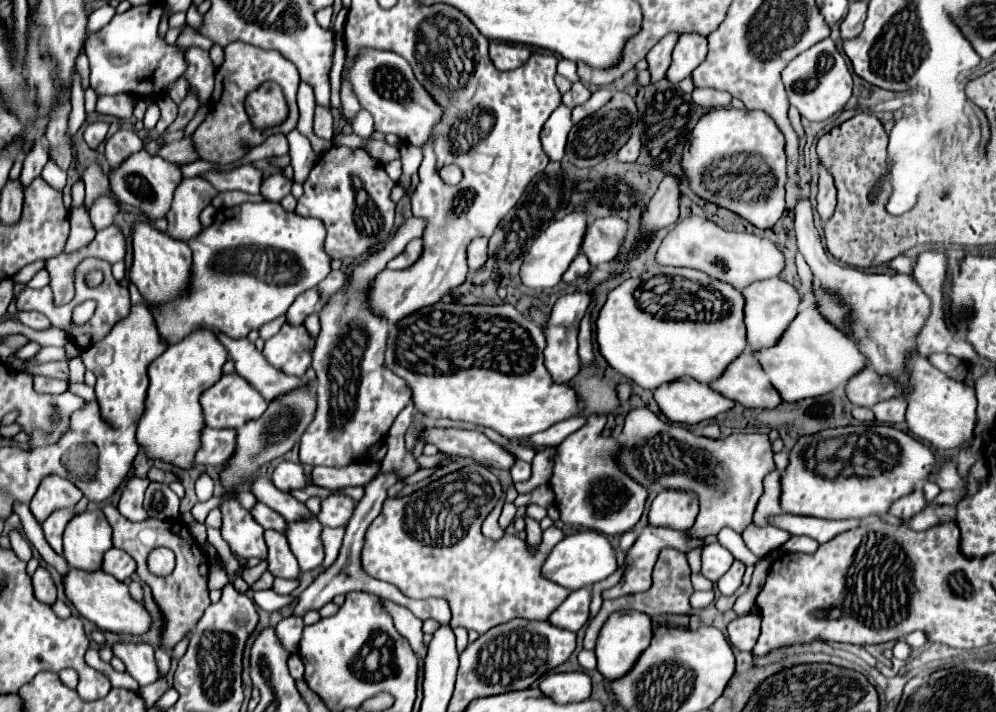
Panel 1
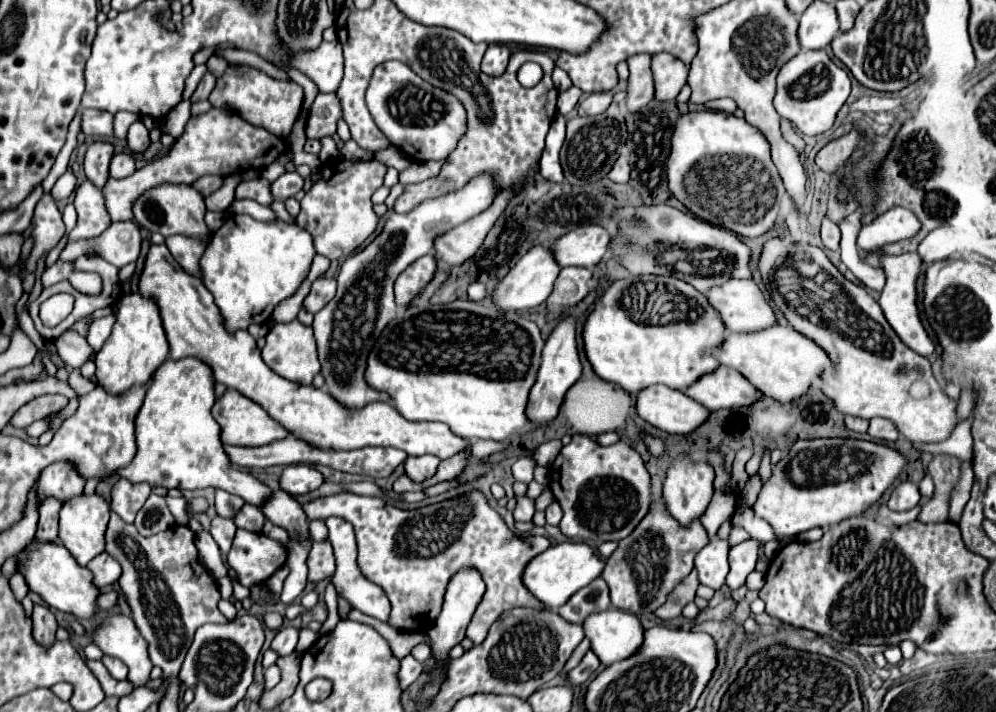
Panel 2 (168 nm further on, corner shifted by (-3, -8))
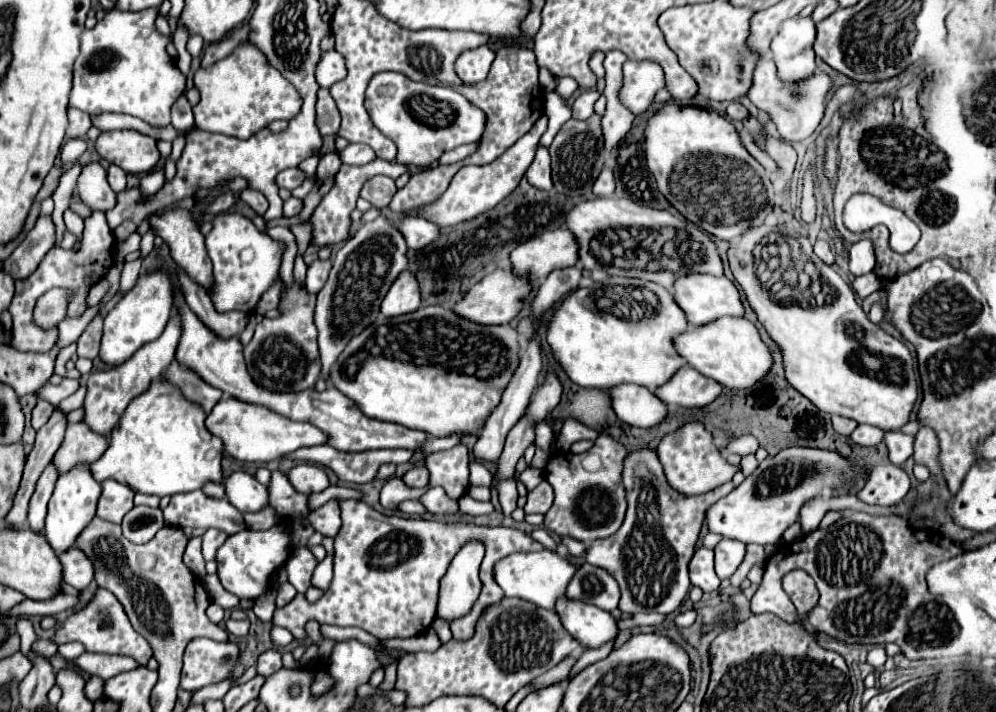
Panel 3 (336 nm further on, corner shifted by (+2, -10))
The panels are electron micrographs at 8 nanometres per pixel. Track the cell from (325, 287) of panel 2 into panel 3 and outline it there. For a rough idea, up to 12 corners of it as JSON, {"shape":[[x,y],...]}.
{"shape":[[315,260],[305,288],[319,294],[331,272],[331,260]]}

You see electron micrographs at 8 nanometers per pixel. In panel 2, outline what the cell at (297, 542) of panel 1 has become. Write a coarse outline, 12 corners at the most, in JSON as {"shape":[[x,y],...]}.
{"shape":[[282,490],[262,504],[270,522],[290,536],[308,538],[300,502]]}

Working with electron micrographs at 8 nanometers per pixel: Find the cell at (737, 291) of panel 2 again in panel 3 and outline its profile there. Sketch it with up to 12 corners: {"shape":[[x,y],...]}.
{"shape":[[687,274],[675,282],[689,324],[745,316],[725,276]]}

